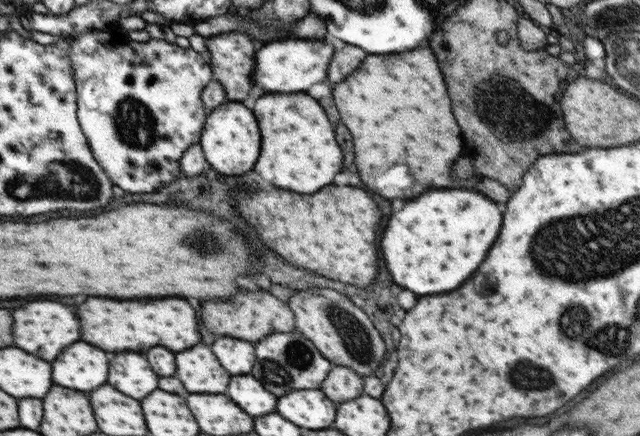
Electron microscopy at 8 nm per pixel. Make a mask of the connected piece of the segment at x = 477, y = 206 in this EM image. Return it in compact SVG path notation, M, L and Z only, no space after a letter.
M430 190L390 216L380 242L382 260L392 280L418 296L450 292L484 262L500 224L502 214L496 204L474 190Z

